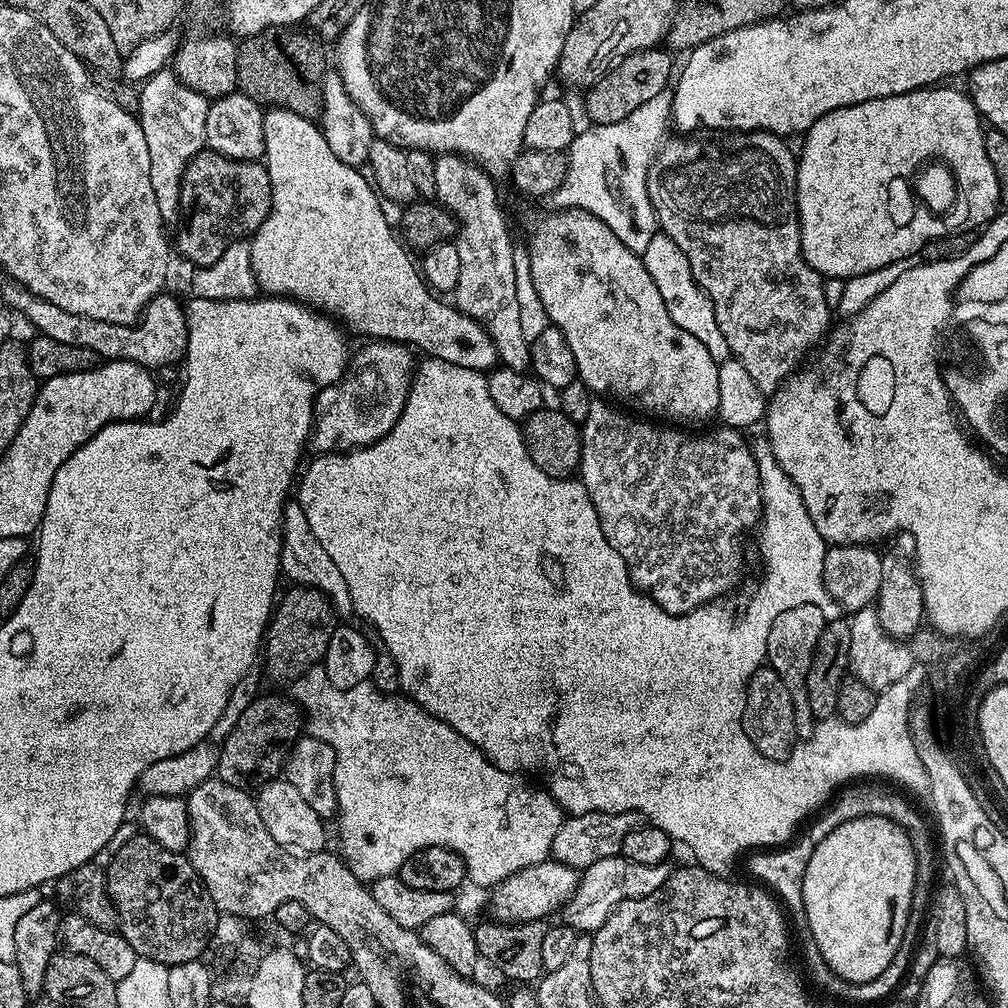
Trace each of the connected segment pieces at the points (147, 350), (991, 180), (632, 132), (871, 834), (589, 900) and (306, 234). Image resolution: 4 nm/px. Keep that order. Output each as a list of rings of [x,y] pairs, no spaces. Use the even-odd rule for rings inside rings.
[[[19,286],[8,287],[12,288],[5,290],[5,301],[3,300],[3,303],[9,309],[15,310],[17,308],[36,327],[35,331],[39,335],[54,338],[54,342],[66,342],[66,346],[82,346],[86,350],[93,352],[97,358],[104,362],[110,360],[129,360],[135,364],[141,364],[142,367],[149,370],[172,366],[185,359],[188,351],[188,317],[186,315],[186,308],[183,303],[179,304],[174,297],[168,296],[169,294],[161,294],[152,299],[143,312],[141,312],[139,320],[131,325],[102,322],[98,318],[86,318],[82,314],[70,314],[66,310],[62,310],[62,306],[54,306],[50,302],[33,296],[25,288]]]
[[[929,86],[927,88],[919,88],[913,92],[906,94],[898,94],[897,96],[887,96],[886,98],[874,98],[867,100],[861,104],[854,106],[846,106],[839,108],[833,112],[827,112],[822,118],[818,118],[818,122],[814,122],[808,127],[808,131],[803,133],[804,149],[798,157],[796,166],[796,209],[800,215],[800,245],[802,246],[802,254],[805,262],[816,272],[825,278],[833,276],[837,282],[843,282],[849,276],[857,276],[858,274],[870,274],[870,270],[882,270],[882,266],[890,266],[899,260],[908,260],[912,255],[919,253],[924,247],[924,243],[933,236],[943,236],[945,232],[941,230],[940,224],[930,222],[928,216],[923,216],[920,212],[914,210],[914,206],[910,206],[910,198],[906,194],[906,185],[904,180],[898,177],[904,176],[904,172],[912,172],[912,164],[916,164],[916,160],[920,160],[920,156],[944,156],[947,160],[952,160],[952,164],[956,168],[957,174],[962,174],[962,178],[966,182],[966,186],[976,196],[976,226],[987,225],[993,216],[997,215],[998,209],[1001,207],[1000,183],[998,182],[998,174],[994,174],[994,166],[990,166],[990,158],[986,158],[986,135],[985,125],[982,123],[982,117],[976,111],[976,103],[972,100],[971,95],[959,92],[956,88],[944,88],[948,86]],[[892,204],[900,204],[896,208],[896,212],[900,216],[892,216]],[[912,220],[916,223],[916,232],[911,228]]]
[[[671,87],[663,88],[654,94],[654,98],[650,98],[650,102],[642,102],[634,114],[622,118],[622,122],[592,124],[586,131],[577,133],[568,149],[567,176],[552,194],[554,206],[559,209],[578,208],[595,213],[599,220],[606,222],[606,226],[615,228],[623,244],[637,254],[644,253],[646,246],[650,246],[650,238],[654,238],[658,230],[656,211],[648,193],[648,168],[654,155],[652,139],[663,130],[664,123],[672,116],[672,94]]]
[[[884,816],[854,818],[826,834],[826,838],[816,844],[802,878],[803,919],[808,922],[823,963],[840,968],[840,973],[852,976],[852,980],[868,980],[868,976],[876,976],[876,972],[888,964],[888,956],[896,952],[900,928],[904,928],[904,912],[911,910],[911,895],[916,886],[917,872],[912,869],[908,840],[903,840],[902,834],[896,832],[894,825],[886,823]]]
[[[618,855],[602,858],[602,862],[594,862],[594,866],[583,869],[576,881],[574,894],[562,909],[563,923],[575,928],[577,933],[591,934],[597,932],[606,922],[606,918],[623,900],[642,898],[646,894],[654,894],[662,882],[672,875],[674,868],[665,862],[654,866],[642,866],[638,862],[630,862],[626,857]]]
[[[272,108],[263,115],[263,159],[272,187],[272,209],[250,240],[252,269],[259,291],[323,310],[345,329],[353,328],[368,336],[364,338],[395,340],[420,347],[429,357],[454,362],[454,366],[481,374],[497,367],[496,347],[487,330],[451,303],[443,304],[440,301],[443,299],[425,284],[419,267],[408,257],[409,249],[398,239],[393,225],[392,228],[388,225],[385,205],[369,177],[365,173],[363,176],[359,167],[334,158],[313,121],[285,108]]]

